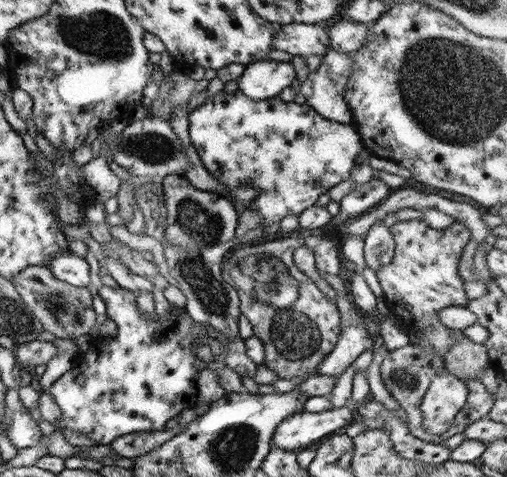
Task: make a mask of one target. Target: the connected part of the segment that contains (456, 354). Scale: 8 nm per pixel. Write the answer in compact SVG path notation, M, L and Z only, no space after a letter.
M467 337L453 343L444 355L446 371L461 381L480 380L480 372L489 366L483 344L472 343Z

